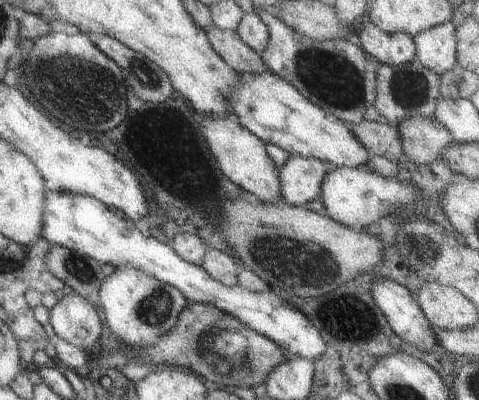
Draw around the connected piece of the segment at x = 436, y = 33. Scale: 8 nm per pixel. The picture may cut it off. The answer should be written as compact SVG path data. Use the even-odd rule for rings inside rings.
M450 21L413 36L415 57L439 76L457 64L455 29Z

